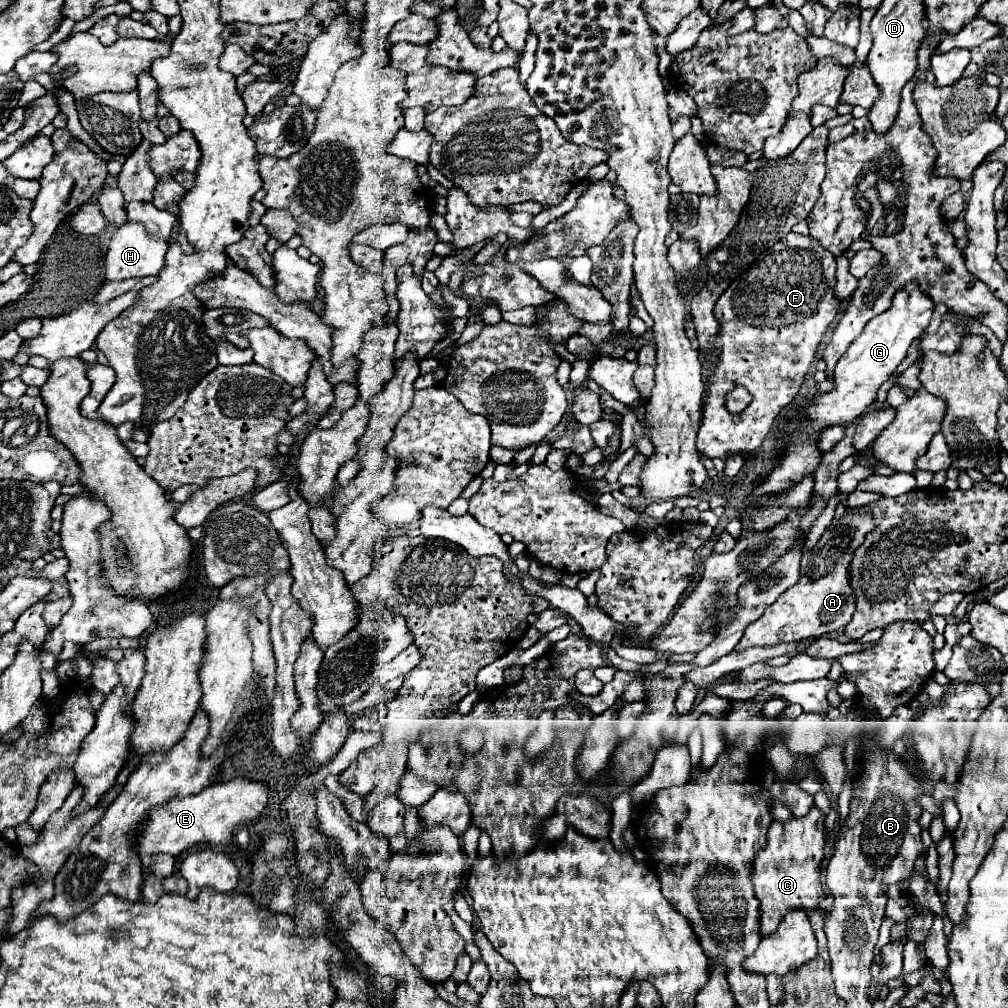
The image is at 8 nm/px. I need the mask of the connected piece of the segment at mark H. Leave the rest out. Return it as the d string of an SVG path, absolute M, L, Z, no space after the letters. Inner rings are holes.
M127 222L125 226L117 228L117 232L111 238L109 250L107 250L107 280L125 280L125 278L141 278L157 274L165 266L165 252L167 242L149 234L145 226L139 222Z

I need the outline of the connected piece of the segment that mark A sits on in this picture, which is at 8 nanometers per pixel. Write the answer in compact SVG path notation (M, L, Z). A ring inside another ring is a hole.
M847 508L841 516L835 516L833 526L829 526L815 548L801 558L799 582L785 590L785 594L781 594L781 598L777 598L777 602L773 602L757 622L749 624L741 642L735 646L735 652L799 642L803 638L821 638L829 632L841 632L855 610L853 588L847 580L849 562L853 550L865 540L865 534L869 530L873 530L873 520L867 514L851 514Z

